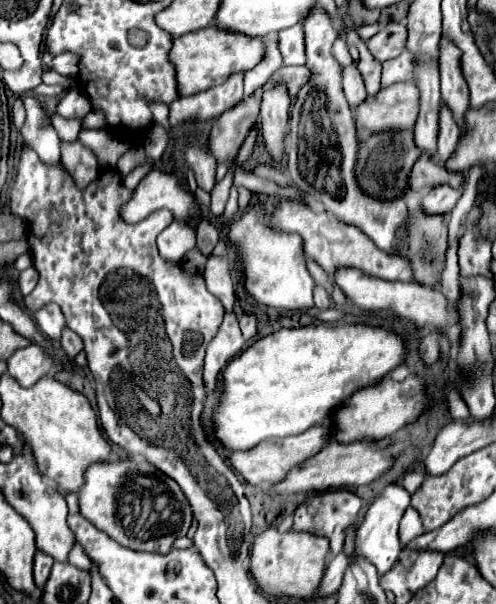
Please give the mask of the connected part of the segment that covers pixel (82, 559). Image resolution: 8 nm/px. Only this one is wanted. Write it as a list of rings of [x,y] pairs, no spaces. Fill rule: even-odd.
[[[79,542],[73,544],[73,548],[71,548],[71,552],[69,552],[69,562],[71,562],[73,566],[85,568],[85,570],[89,570],[89,566],[91,566],[89,556],[85,554],[85,550],[83,550],[83,546],[81,546]]]

